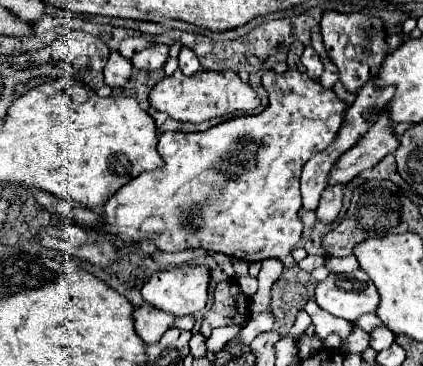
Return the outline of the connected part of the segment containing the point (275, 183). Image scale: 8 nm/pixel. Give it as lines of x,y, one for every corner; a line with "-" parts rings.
269,70
263,74
261,84
269,96
269,106
261,114
237,116
205,132
163,132
158,138
157,150
163,151
165,168
141,172
121,186
119,192
105,202
99,226
43,226
33,236
33,242
39,242
49,250
63,250
101,268
119,260
119,248
123,244
141,244
145,240
151,240
161,250
177,252
185,248
205,248
207,252
223,252
247,262
289,258
303,232
303,222
299,218
301,168
311,156
333,144
343,124
347,102
333,90
323,88
307,74
295,70
283,74

